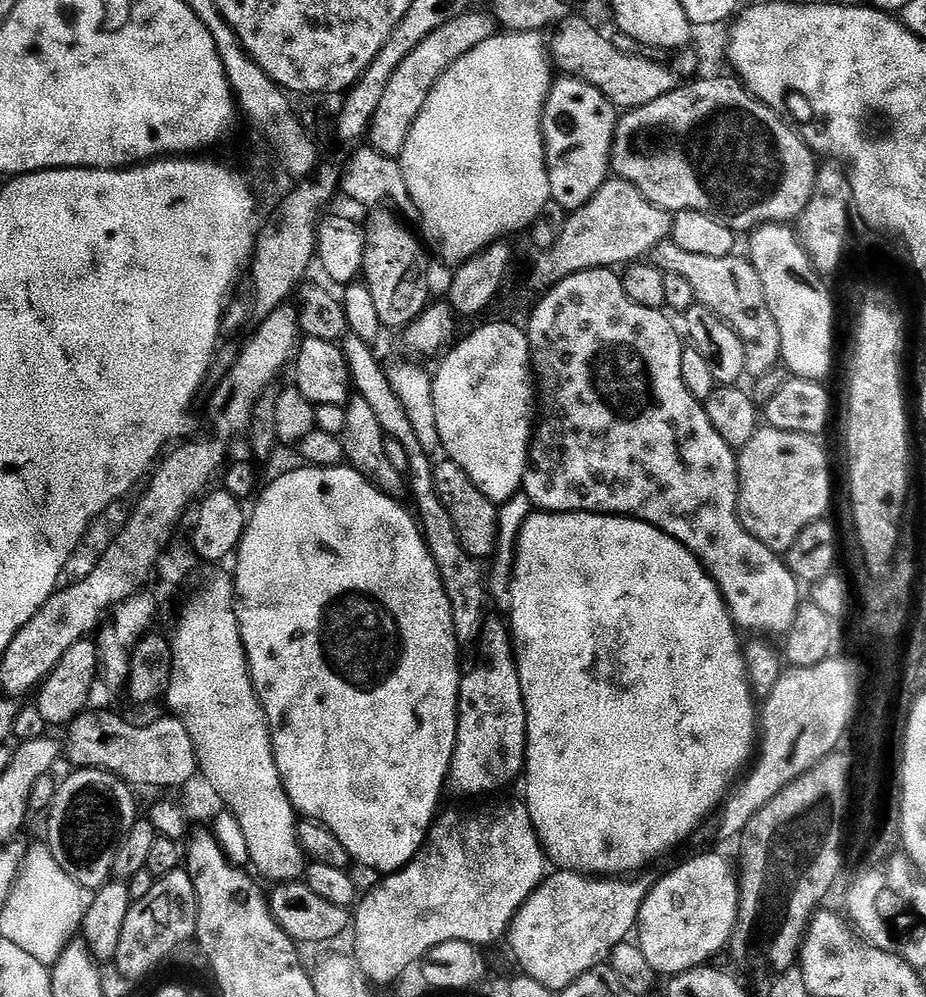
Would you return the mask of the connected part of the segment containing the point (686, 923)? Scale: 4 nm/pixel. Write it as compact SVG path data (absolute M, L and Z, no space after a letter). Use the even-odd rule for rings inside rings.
M704 852L701 856L692 856L684 860L673 872L668 872L659 881L653 883L646 902L640 911L638 921L638 943L646 962L664 978L677 976L679 972L688 972L709 963L711 956L729 947L732 931L738 918L740 905L740 886L737 873L716 852Z

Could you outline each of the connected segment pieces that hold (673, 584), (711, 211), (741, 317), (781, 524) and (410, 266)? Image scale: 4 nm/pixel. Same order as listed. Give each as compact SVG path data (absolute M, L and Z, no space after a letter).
M533 511L528 520L522 526L520 539L516 541L514 549L514 563L510 569L512 584L510 580L510 592L512 588L512 620L510 619L510 631L512 633L512 643L514 645L514 655L516 658L516 669L518 678L522 686L522 698L526 706L526 726L528 727L528 749L524 755L524 771L522 773L522 785L524 784L523 803L528 806L528 813L534 822L534 830L540 839L540 845L544 847L547 859L556 863L555 867L569 872L583 872L601 878L620 878L625 874L634 874L642 870L651 860L659 858L663 852L671 850L675 844L680 843L696 826L696 823L715 809L721 801L722 795L729 787L728 779L732 772L736 772L740 767L743 769L747 763L749 754L751 755L750 744L754 742L756 729L758 726L758 712L754 705L751 693L748 690L748 682L744 678L744 658L742 655L742 643L738 637L738 629L732 622L732 616L727 612L723 604L720 592L716 589L716 584L705 572L700 561L688 552L674 538L670 538L662 530L650 526L644 520L634 520L630 516L613 516L611 514L601 514L598 512L541 512Z
M712 74L707 78L696 78L691 82L681 83L670 94L666 94L662 98L650 102L650 106L638 106L637 108L627 109L617 119L616 128L612 132L611 175L617 180L625 180L627 184L632 184L654 206L665 208L667 212L673 214L678 212L701 212L707 216L714 217L715 220L722 222L737 234L755 230L761 224L783 224L795 221L799 217L801 210L810 202L812 192L816 188L817 157L814 155L812 149L804 143L803 135L797 129L795 132L786 121L779 120L776 117L779 116L777 109L767 108L762 101L757 100L744 87L743 83L737 82L735 79L732 79L733 81L727 80L722 75Z
M669 238L654 246L650 262L664 273L682 274L682 278L690 278L696 304L713 312L744 342L744 370L749 377L755 378L781 363L782 334L778 334L778 322L774 322L774 314L770 314L766 294L762 294L762 278L758 278L758 270L754 270L751 259L741 256L733 254L706 258L702 254L682 250L682 246Z
M762 426L754 438L750 438L750 442L739 449L740 524L771 552L787 554L790 546L794 546L798 534L806 530L806 526L829 515L828 507L832 504L832 472L828 469L828 456L820 442L815 436Z
M386 214L376 216L366 224L364 237L366 254L362 280L370 290L370 298L374 298L380 327L384 330L388 328L403 330L412 321L417 320L430 303L428 284L424 281L425 245L419 239L416 241L398 221Z

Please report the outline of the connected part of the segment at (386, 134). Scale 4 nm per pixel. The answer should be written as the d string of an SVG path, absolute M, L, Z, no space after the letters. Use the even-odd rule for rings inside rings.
M469 10L458 14L458 18L446 22L446 26L438 26L434 34L426 34L402 63L398 70L390 74L390 82L386 82L386 91L382 94L382 102L378 102L378 110L372 115L370 129L370 144L375 151L383 154L399 154L404 148L406 138L412 129L412 123L416 118L426 98L432 93L432 88L442 78L442 74L458 58L470 54L474 46L482 46L490 37L497 35L498 23L491 11L476 12ZM372 140L372 141L371 141Z

